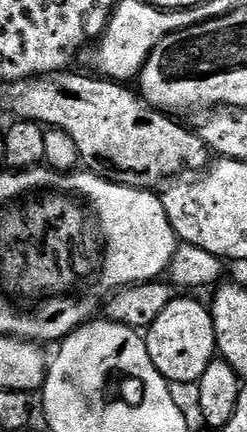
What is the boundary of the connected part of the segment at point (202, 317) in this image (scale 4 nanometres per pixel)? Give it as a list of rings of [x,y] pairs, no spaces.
[[[171,298],[168,306],[156,314],[156,322],[145,329],[148,358],[152,358],[152,366],[160,370],[160,374],[171,385],[197,385],[198,379],[208,370],[210,363],[216,359],[216,330],[210,317],[210,309],[198,300]]]

